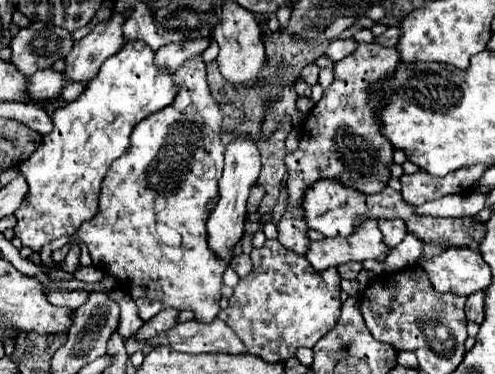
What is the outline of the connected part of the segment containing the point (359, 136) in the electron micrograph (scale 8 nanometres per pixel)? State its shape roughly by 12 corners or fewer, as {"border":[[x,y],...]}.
{"border":[[356,42],[284,160],[278,240],[310,248],[302,198],[330,178],[378,194],[392,178],[370,86],[398,52]]}

